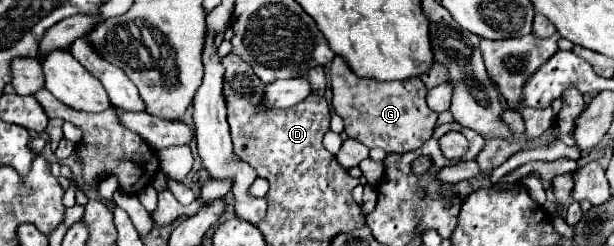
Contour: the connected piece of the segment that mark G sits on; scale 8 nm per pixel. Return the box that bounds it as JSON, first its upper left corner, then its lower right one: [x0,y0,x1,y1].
[329,56,439,154]

